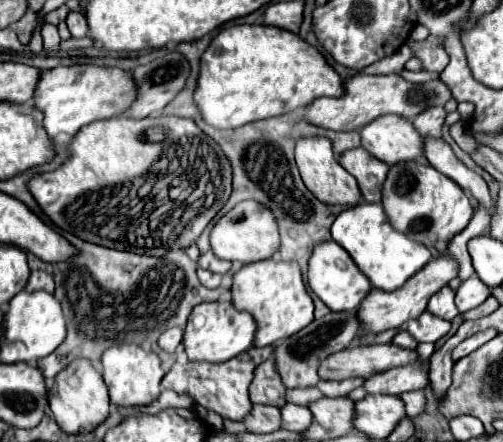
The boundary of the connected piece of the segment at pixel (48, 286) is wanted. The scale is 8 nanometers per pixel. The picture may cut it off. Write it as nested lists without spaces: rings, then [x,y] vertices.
[[[32,271],[30,273],[30,279],[28,279],[28,285],[26,285],[30,291],[48,291],[52,293],[54,291],[54,279],[50,273],[44,273],[44,271]]]

